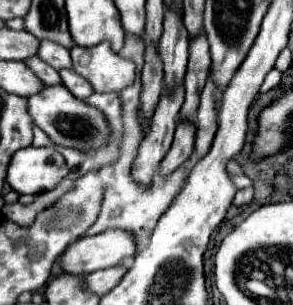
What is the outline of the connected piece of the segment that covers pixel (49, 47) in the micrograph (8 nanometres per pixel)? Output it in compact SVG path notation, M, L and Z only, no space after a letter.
M42 40L40 42L40 50L38 50L38 56L52 64L56 70L64 70L64 68L72 68L72 60L70 60L70 52L56 44L56 42L50 42L50 40Z

